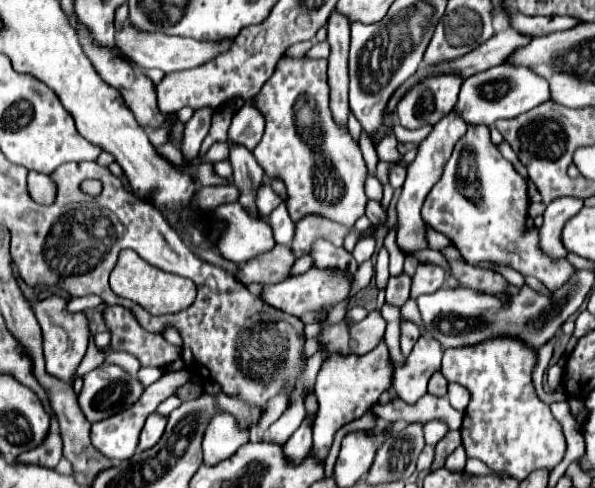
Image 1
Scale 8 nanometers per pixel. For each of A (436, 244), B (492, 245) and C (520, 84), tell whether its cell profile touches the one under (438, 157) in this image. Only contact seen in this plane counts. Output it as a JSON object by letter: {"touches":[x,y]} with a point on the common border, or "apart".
{"A":{"touches":[424,234]},"B":{"touches":[441,173]},"C":{"touches":[460,116]}}

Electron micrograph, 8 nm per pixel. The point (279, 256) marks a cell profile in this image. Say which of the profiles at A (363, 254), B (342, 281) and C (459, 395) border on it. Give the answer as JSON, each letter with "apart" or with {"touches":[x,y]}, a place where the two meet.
{"A":"apart","B":{"touches":[277,282]},"C":"apart"}

